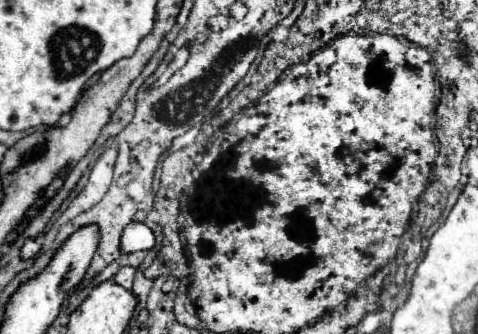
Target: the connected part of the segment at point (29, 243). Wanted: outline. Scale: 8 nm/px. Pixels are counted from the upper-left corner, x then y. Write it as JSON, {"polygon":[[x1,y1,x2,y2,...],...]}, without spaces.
{"polygon":[[26,238,20,256,22,256,22,258,34,258,38,252,40,252,40,244,36,242,36,238]]}

